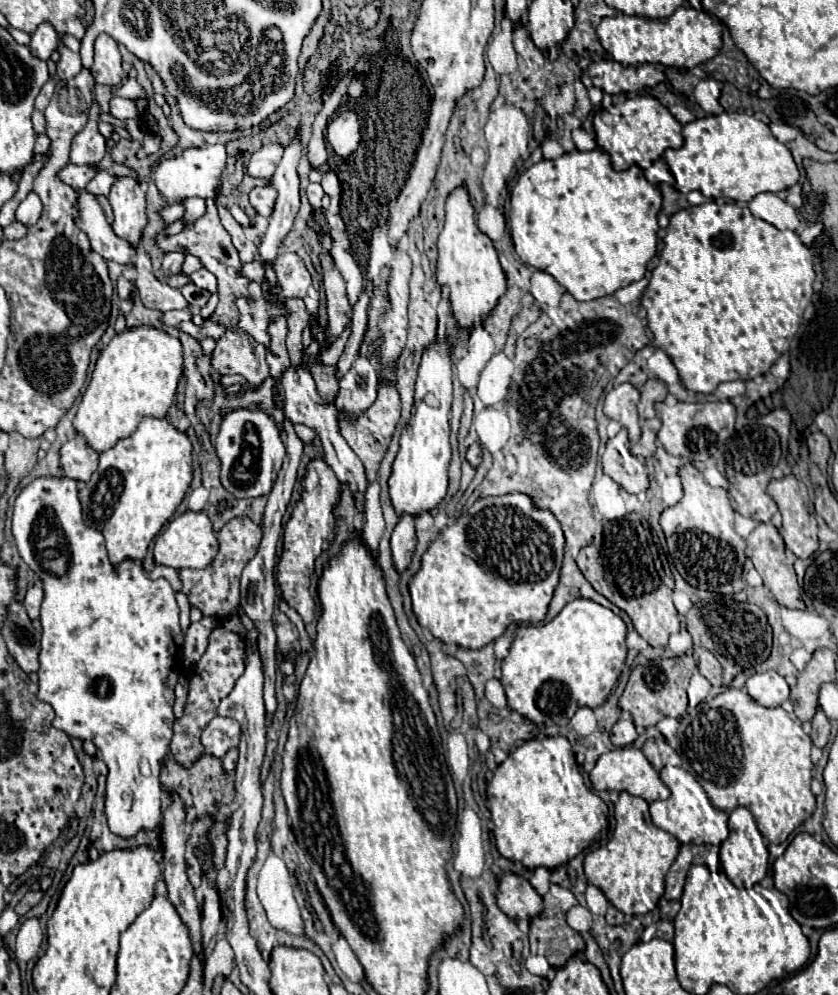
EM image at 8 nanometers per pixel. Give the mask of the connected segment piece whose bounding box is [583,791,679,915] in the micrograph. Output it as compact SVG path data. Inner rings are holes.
M623 791L615 805L613 837L605 847L589 851L583 865L587 881L599 887L619 911L625 915L643 915L657 907L665 887L665 873L677 853L679 841L671 833L653 825L647 801Z

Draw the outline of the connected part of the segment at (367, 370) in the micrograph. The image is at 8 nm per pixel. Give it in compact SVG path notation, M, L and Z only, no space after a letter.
M357 355L353 367L343 375L339 383L341 391L335 399L335 407L339 411L361 415L377 397L377 371L365 355Z

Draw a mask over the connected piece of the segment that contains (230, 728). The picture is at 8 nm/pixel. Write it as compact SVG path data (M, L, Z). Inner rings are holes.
M217 715L203 729L201 743L205 747L205 753L215 755L215 757L221 759L231 747L239 745L239 737L241 737L239 723L231 717L219 717Z

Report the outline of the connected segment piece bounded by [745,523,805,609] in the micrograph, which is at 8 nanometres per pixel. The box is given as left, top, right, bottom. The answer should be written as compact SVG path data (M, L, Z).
M759 523L753 529L753 533L747 537L745 555L753 561L755 569L763 577L765 587L773 593L777 603L781 603L783 607L789 607L789 609L805 609L805 603L801 601L801 589L799 589L799 583L797 583L795 571L789 571L789 567L787 567L787 555L785 555L783 539L781 539L779 531L771 523Z

